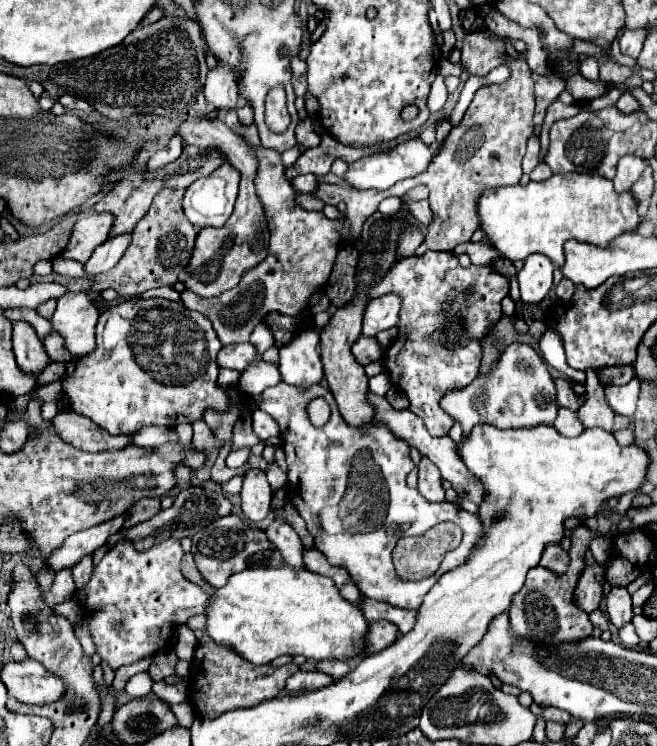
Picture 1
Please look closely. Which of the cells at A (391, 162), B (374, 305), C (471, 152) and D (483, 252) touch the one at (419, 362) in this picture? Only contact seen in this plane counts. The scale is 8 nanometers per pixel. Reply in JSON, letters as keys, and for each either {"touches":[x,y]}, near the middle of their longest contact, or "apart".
{"A":"apart","B":{"touches":[400,299]},"C":{"touches":[440,251]},"D":{"touches":[482,265]}}

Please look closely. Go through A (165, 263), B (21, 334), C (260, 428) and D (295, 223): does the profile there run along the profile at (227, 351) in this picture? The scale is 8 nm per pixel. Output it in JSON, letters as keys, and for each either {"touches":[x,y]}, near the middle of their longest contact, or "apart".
{"A":"apart","B":"apart","C":"apart","D":{"touches":[235,343]}}

